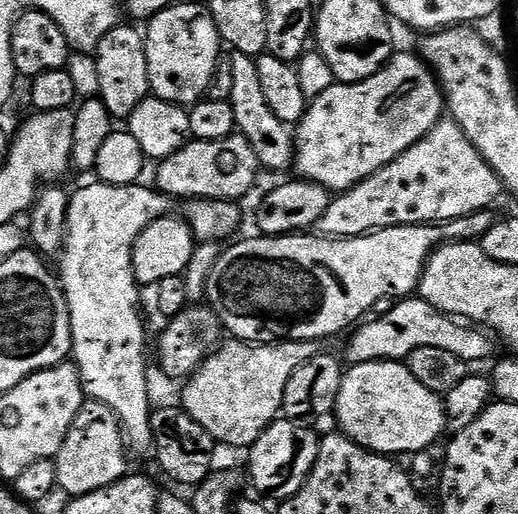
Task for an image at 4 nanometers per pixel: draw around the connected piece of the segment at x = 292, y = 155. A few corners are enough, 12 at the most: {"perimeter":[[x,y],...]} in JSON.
{"perimeter":[[233,53],[228,101],[265,171],[291,171],[294,130],[266,104],[256,58]]}

